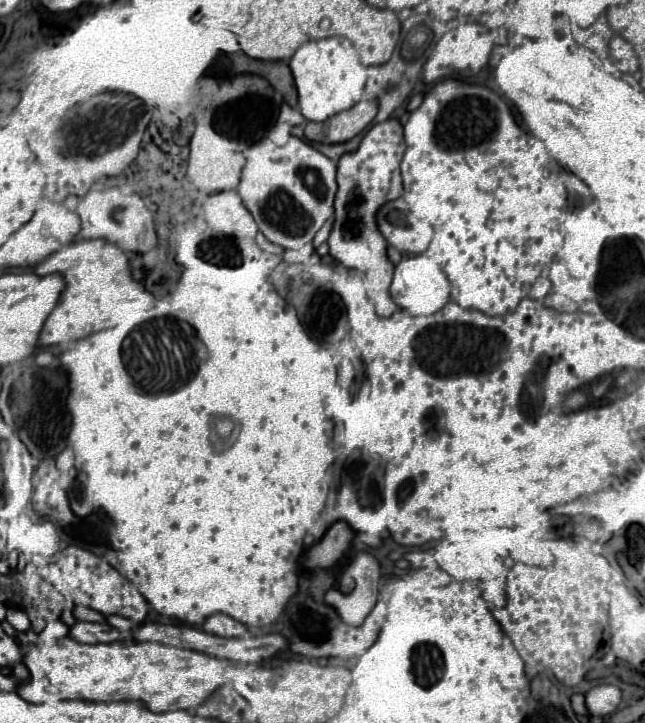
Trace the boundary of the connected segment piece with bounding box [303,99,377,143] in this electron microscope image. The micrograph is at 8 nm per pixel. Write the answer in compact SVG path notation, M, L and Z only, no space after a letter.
M363 99L357 105L353 105L347 111L341 111L333 115L327 121L321 123L305 123L303 131L309 141L319 141L319 143L343 143L357 133L361 133L377 115L377 101L373 99Z

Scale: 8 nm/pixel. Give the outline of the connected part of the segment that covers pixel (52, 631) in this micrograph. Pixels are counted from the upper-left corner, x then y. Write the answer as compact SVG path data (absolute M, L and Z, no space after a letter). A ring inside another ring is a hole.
M60 620L55 622L47 621L43 629L43 640L59 640L68 636L70 628Z

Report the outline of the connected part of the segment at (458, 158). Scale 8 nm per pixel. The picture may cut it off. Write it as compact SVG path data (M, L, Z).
M441 79L429 89L423 103L405 123L407 151L401 159L405 195L399 199L405 201L411 227L417 227L417 221L421 221L421 225L429 225L433 229L429 253L435 255L443 267L441 269L427 255L407 257L395 267L389 291L393 301L409 315L433 315L441 311L449 301L449 281L451 299L461 307L479 309L485 315L511 313L519 301L527 297L529 291L525 289L533 285L541 269L563 245L563 209L567 205L567 191L559 181L559 175L549 167L549 153L545 145L537 137L525 133L511 113L507 123L501 121L499 109L507 107L503 101L505 99L489 87L457 79Z

